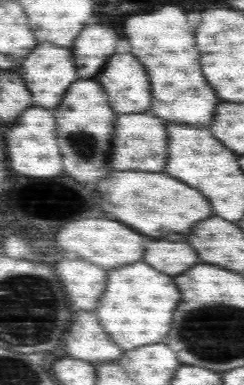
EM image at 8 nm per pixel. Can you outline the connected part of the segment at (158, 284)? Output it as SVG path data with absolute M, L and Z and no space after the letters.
M132 263L108 271L108 287L104 297L100 297L96 313L104 331L126 352L140 345L160 343L172 327L172 315L178 303L180 291L172 277L156 271L148 263Z

